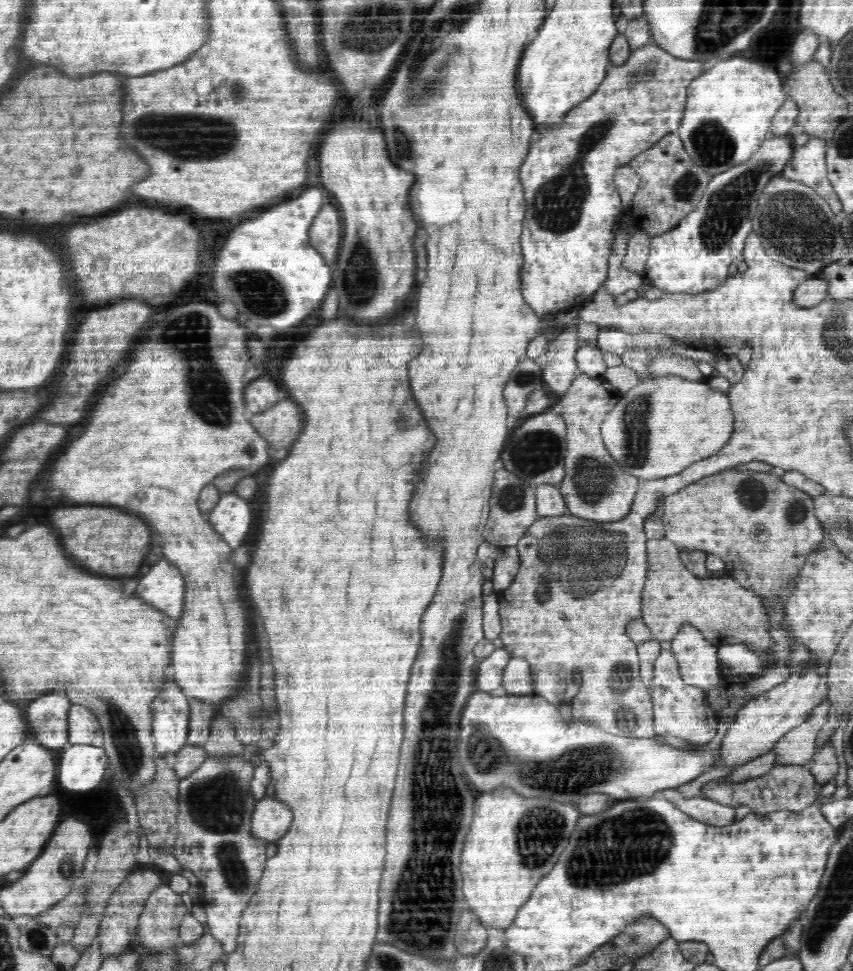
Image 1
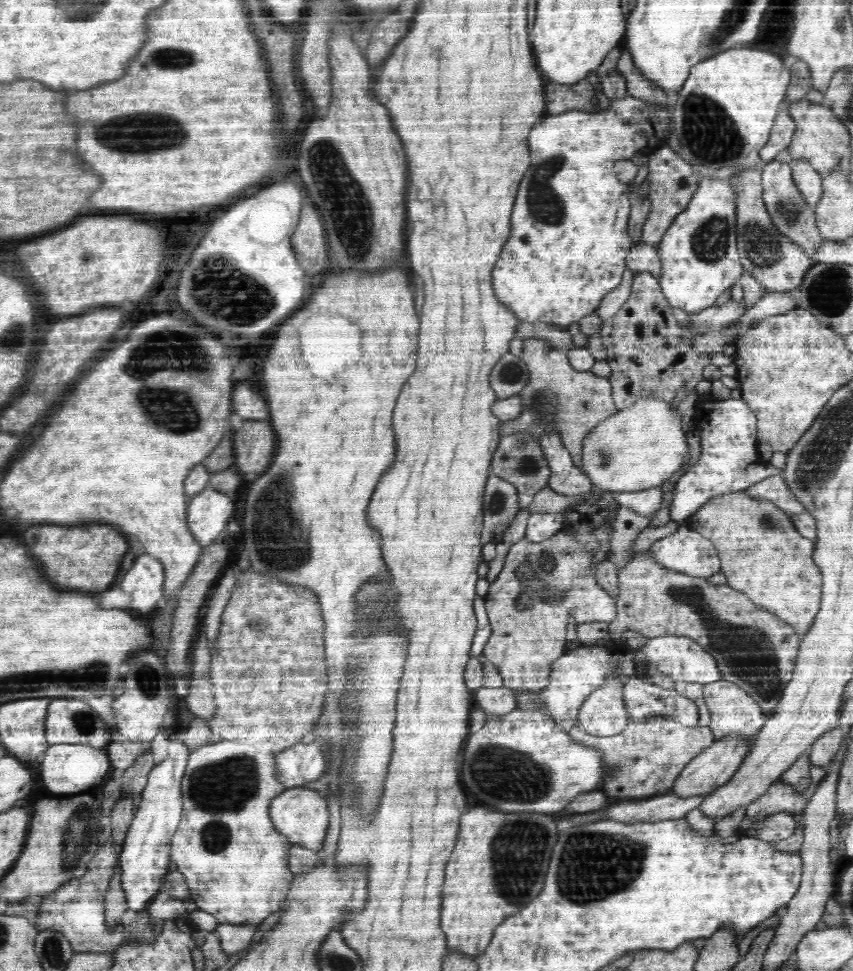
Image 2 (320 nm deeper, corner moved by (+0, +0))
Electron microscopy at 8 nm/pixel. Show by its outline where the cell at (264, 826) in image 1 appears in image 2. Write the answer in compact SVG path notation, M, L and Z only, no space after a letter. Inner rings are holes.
M292 787L274 796L268 808L269 818L276 830L293 845L319 851L328 832L329 810L319 791L307 787Z

